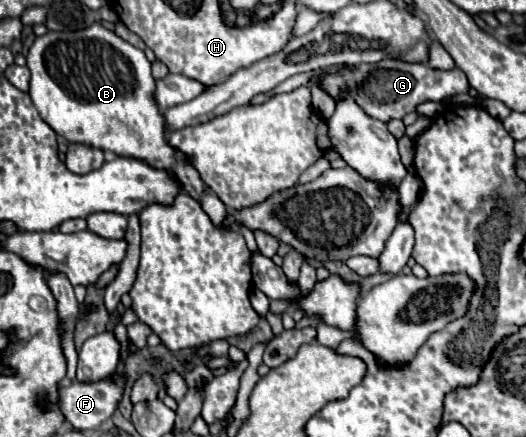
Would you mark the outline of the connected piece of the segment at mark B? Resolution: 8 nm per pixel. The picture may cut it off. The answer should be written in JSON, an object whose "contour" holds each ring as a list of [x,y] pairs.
{"contour":[[[92,24],[88,28],[76,30],[76,32],[48,32],[44,36],[38,36],[34,44],[28,50],[26,56],[26,66],[30,68],[30,98],[40,112],[42,120],[58,134],[64,136],[68,142],[78,142],[78,144],[88,144],[100,150],[114,152],[118,156],[132,156],[138,160],[148,162],[154,168],[164,168],[170,170],[184,188],[188,188],[188,194],[198,200],[204,208],[204,212],[210,216],[210,220],[216,226],[220,224],[220,216],[224,216],[224,204],[212,196],[212,192],[204,186],[200,176],[196,176],[196,170],[184,156],[176,160],[176,152],[168,148],[166,142],[166,132],[164,132],[164,116],[160,108],[156,108],[156,100],[152,100],[152,88],[154,78],[150,72],[150,62],[144,56],[142,50],[134,48],[126,40],[118,38],[114,32],[106,30],[102,24]]]}

